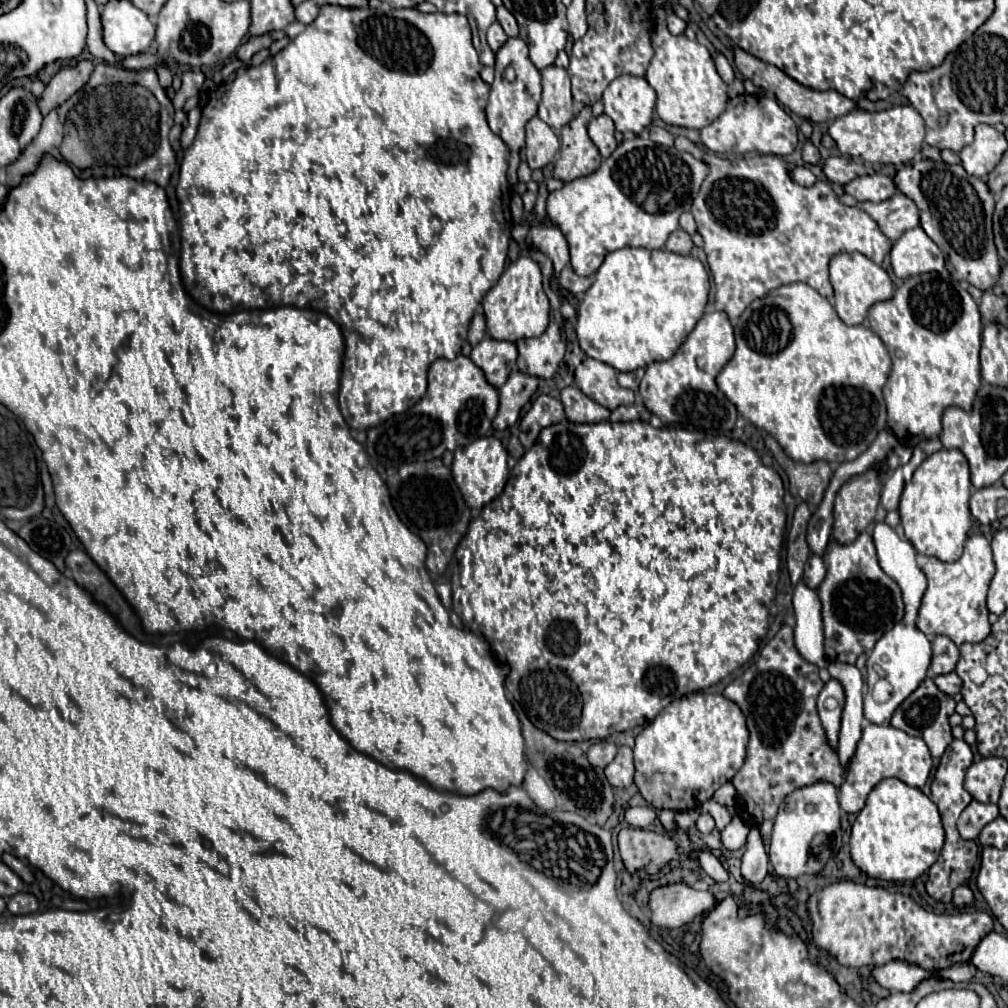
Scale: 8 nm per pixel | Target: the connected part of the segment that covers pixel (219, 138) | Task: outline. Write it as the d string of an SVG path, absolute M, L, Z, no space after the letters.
M322 6L318 18L306 26L302 34L298 34L290 44L280 50L276 56L266 58L260 66L248 68L242 74L238 74L230 84L222 84L208 100L208 104L202 108L202 118L198 126L198 134L194 138L194 144L184 152L182 166L180 166L180 182L176 186L176 196L180 202L180 228L182 228L182 254L180 254L180 274L186 292L194 302L204 306L210 312L216 314L234 314L240 310L270 310L278 306L296 306L296 308L310 308L316 312L322 312L330 316L336 324L340 324L344 342L346 342L346 352L344 352L344 368L342 368L342 380L340 380L340 394L346 398L346 408L348 408L348 426L354 430L366 430L376 426L378 422L384 422L386 418L394 416L396 412L406 412L410 406L414 406L427 390L427 371L428 366L438 360L454 360L462 348L462 330L470 326L470 320L480 306L484 294L498 282L500 274L504 272L506 258L508 258L508 242L510 242L510 228L512 228L512 214L510 214L510 196L508 196L508 180L506 180L506 170L508 170L508 148L502 142L500 136L496 136L486 122L486 102L488 102L488 90L480 78L482 64L478 60L478 54L472 46L472 36L470 36L470 26L466 16L460 14L422 14L414 8L402 8L402 10L390 10L388 14L384 10L356 10L356 8L342 8L342 6Z

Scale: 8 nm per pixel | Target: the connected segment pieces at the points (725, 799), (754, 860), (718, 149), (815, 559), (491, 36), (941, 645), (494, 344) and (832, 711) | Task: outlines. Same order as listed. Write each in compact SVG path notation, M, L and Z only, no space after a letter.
M726 782L724 786L720 786L716 790L716 794L714 794L714 800L720 802L720 804L724 804L724 806L728 806L728 808L734 806L734 798L736 798L736 790L734 790L734 786L730 782Z
M758 826L750 828L748 842L744 848L746 850L742 856L742 876L750 884L758 884L768 874L768 852L766 852L766 846L764 846Z
M742 94L728 100L726 112L710 126L704 126L700 130L700 138L708 150L724 156L742 156L754 150L760 154L786 156L792 154L796 148L798 128L776 100L768 100L766 96Z
M812 554L810 560L806 562L806 568L804 568L804 582L806 582L806 586L818 588L820 582L824 580L824 574L826 574L826 566L824 566L822 556Z
M494 22L494 24L488 28L488 46L490 46L494 52L498 52L500 46L504 46L506 40L508 40L508 36L504 34L502 26L500 26L498 22Z
M936 636L932 642L932 672L936 676L950 674L956 668L956 662L960 660L958 646L948 636Z
M484 336L470 354L470 360L484 372L486 382L494 388L500 388L508 380L508 374L516 366L516 358L518 350L514 342L494 340L490 336Z
M830 680L824 684L820 696L818 696L818 712L820 720L828 738L828 744L832 750L838 748L838 730L840 730L840 714L844 708L844 690L838 680Z

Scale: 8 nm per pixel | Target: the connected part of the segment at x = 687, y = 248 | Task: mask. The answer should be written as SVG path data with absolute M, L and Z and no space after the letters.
M676 230L676 232L670 234L670 238L666 242L666 248L670 252L676 252L676 254L684 254L686 256L686 254L692 252L694 244L692 244L692 238L684 230Z

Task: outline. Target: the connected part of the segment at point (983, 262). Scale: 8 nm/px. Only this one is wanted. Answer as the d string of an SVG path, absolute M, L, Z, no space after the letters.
M920 160L898 170L896 188L912 198L920 210L920 226L944 250L948 270L956 280L988 290L998 282L1000 264L992 238L994 196L984 180L970 176L962 166Z

